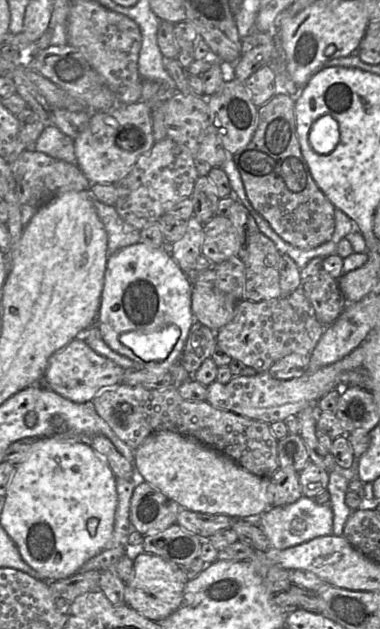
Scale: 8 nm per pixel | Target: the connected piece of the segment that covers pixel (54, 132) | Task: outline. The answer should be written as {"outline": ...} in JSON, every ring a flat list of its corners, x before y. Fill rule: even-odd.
{"outline":[[52,124,45,126,34,148,36,151,42,152,55,159,76,164,73,139]]}

